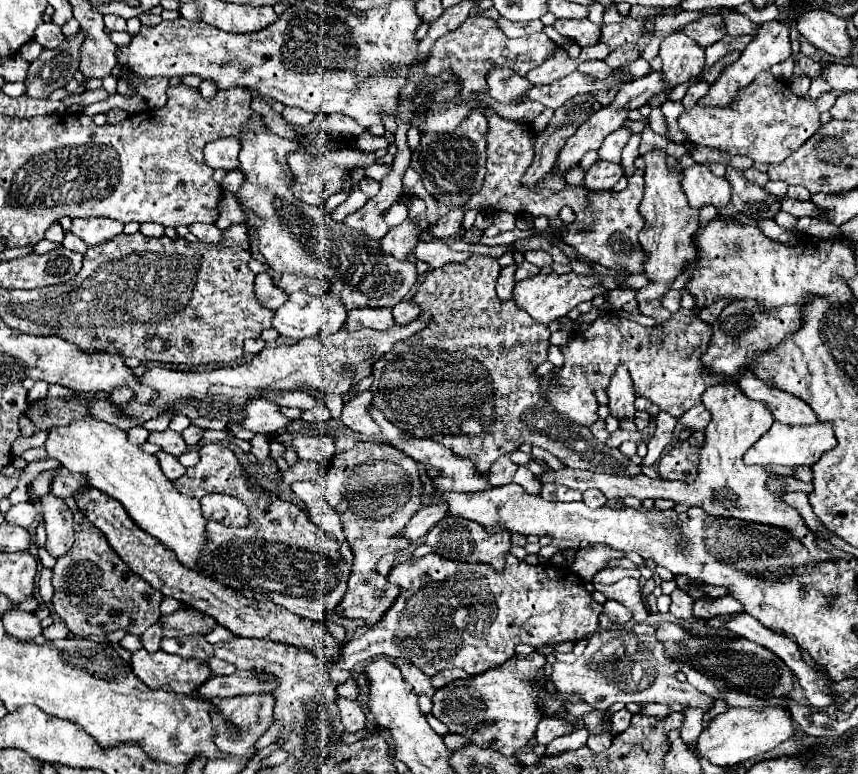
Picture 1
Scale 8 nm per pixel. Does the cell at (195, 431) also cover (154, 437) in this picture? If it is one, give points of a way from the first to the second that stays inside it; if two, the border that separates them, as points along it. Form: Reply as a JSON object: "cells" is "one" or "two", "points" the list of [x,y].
{"cells":"two","points":[[181,434],[181,436],[183,436],[183,438],[185,439],[186,445],[188,445],[189,448]]}

